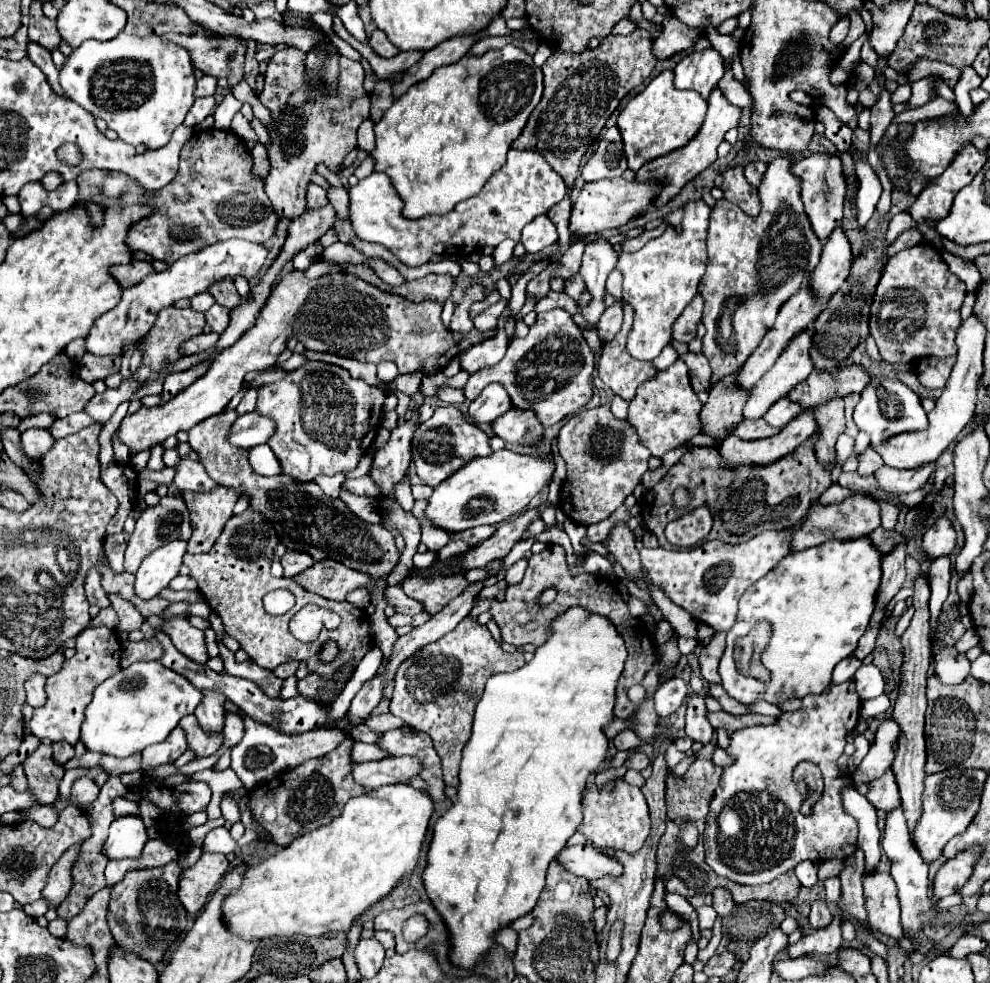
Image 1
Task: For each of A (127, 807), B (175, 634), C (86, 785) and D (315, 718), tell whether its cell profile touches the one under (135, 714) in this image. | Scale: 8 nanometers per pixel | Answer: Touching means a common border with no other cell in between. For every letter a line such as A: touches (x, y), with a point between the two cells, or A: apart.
A: apart
B: apart
C: apart
D: touches (180, 675)

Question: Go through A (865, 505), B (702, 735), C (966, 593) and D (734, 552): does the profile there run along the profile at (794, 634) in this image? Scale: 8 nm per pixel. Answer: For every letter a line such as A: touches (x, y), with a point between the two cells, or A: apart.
A: touches (827, 541)
B: apart
C: apart
D: touches (750, 586)

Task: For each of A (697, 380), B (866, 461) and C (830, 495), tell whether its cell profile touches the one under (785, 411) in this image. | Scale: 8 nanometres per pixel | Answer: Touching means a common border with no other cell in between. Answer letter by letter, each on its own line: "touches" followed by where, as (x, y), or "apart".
A: apart
B: apart
C: apart

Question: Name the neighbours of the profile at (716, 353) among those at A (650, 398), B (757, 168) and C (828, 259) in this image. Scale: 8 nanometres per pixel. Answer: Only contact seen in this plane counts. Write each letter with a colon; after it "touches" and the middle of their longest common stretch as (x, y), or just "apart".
A: apart
B: touches (764, 174)
C: touches (818, 261)

